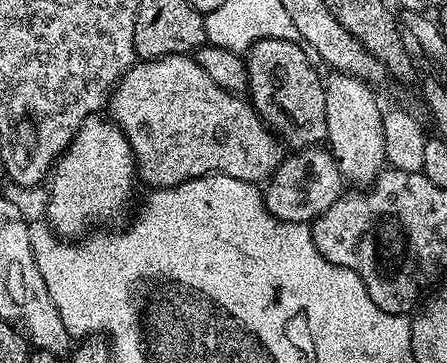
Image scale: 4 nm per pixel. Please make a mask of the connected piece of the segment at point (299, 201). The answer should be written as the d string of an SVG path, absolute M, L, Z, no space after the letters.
M303 146L295 153L288 155L280 163L280 166L271 179L265 184L265 199L267 208L279 220L287 220L290 224L307 224L314 221L319 216L337 202L337 198L343 195L345 191L345 181L339 174L339 163L335 160L335 155L323 146Z

